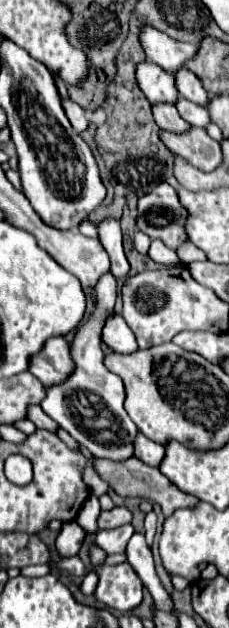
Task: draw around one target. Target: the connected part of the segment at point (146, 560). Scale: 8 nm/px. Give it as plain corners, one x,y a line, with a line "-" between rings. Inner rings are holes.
135,532
132,535
132,539
128,541
128,547
126,547
126,555
128,555
128,563
134,567
134,571
142,579
144,587
150,591
154,603
158,607
162,607
164,611
170,611
172,609
172,599
164,591
164,587
162,587
162,583
156,575
152,551
150,551
146,539
144,539
144,534

